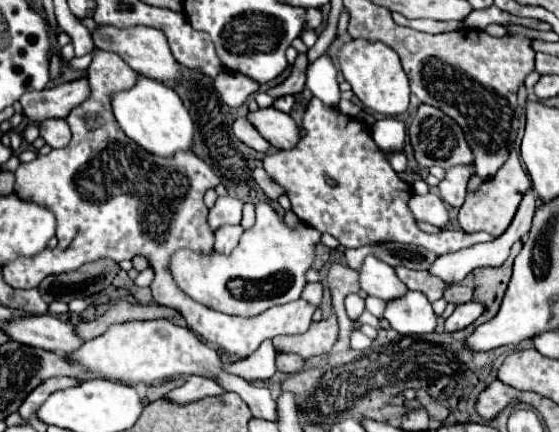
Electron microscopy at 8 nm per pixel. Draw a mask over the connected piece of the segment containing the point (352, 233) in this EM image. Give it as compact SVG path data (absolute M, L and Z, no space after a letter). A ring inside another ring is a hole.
M313 98L305 110L303 116L303 130L305 138L299 140L299 144L291 150L277 150L273 154L265 154L263 158L263 170L269 174L273 182L277 182L283 190L287 190L287 196L291 200L291 212L305 222L307 226L313 226L321 232L327 232L335 236L341 246L345 248L359 248L365 244L375 244L375 242L401 242L401 244L415 244L423 246L427 250L433 250L435 254L443 256L449 252L457 252L461 248L473 246L477 242L491 242L495 236L489 232L461 232L461 230L447 230L443 228L439 234L427 234L417 228L415 218L407 206L407 200L411 198L411 188L407 182L403 182L397 172L391 168L389 160L385 156L393 152L403 152L403 150L387 150L387 154L373 142L369 128L365 122L359 118L351 118L343 114L339 108L325 106L319 98ZM325 178L335 178L337 186L329 186Z

